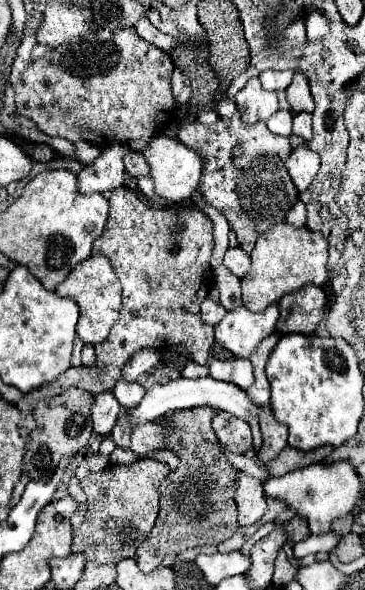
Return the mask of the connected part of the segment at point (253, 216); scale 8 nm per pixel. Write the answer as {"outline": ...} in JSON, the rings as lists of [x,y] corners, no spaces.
{"outline":[[[235,113],[231,119],[219,119],[211,127],[201,123],[183,125],[179,141],[197,151],[203,161],[199,181],[203,197],[227,217],[229,227],[237,233],[239,247],[251,253],[261,231],[281,223],[299,195],[285,169],[285,159],[291,153],[289,139],[271,133],[265,123],[247,127],[241,123],[239,113]]]}

